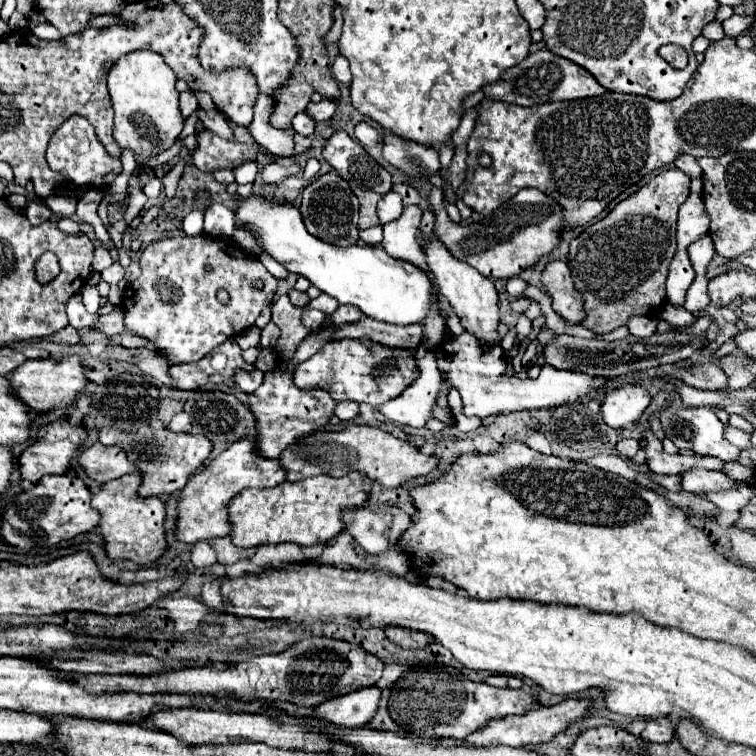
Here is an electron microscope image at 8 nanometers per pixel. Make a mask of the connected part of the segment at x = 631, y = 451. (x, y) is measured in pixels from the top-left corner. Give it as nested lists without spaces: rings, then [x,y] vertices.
[[[624,438],[616,444],[616,450],[620,456],[626,456],[626,458],[634,458],[636,452],[640,450],[640,442],[634,440],[634,438]]]

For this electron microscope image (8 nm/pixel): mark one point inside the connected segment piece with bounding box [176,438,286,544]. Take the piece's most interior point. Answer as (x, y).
(203, 510)

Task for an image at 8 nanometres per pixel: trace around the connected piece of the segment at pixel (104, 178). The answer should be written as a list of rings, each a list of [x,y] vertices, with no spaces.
[[[78,114],[70,116],[52,134],[50,144],[48,144],[48,152],[46,152],[46,160],[48,160],[48,164],[50,164],[52,170],[64,174],[74,184],[78,184],[78,186],[90,186],[90,188],[106,188],[106,186],[112,184],[112,180],[116,178],[116,174],[122,172],[120,160],[108,156],[108,152],[104,150],[104,146],[94,136],[94,126],[86,118],[82,118]]]

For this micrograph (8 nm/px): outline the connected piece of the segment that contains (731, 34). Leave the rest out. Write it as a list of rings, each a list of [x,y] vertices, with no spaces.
[[[734,14],[734,16],[730,16],[728,20],[722,22],[726,36],[728,38],[734,38],[734,40],[738,36],[742,36],[750,28],[750,24],[752,24],[752,18],[750,16],[738,16],[738,14]]]

